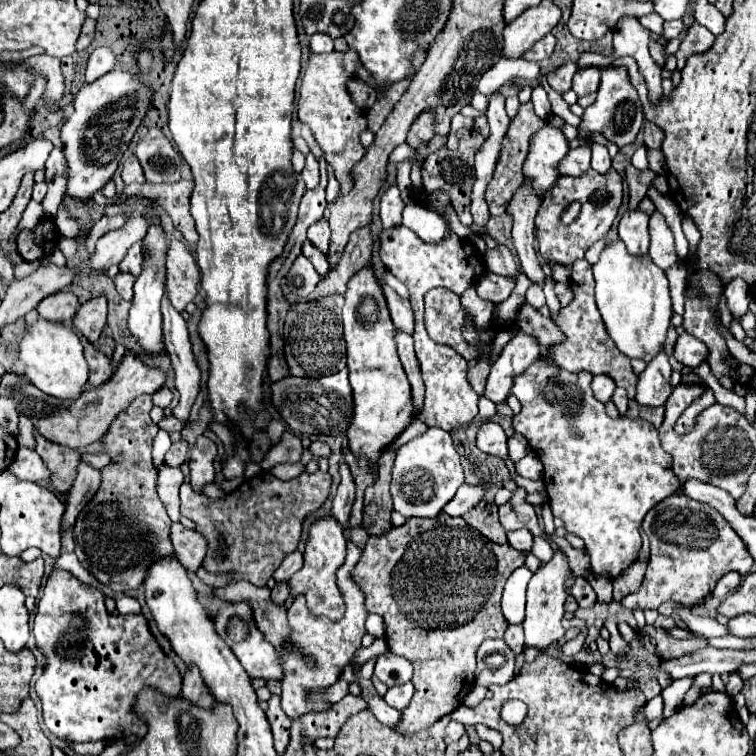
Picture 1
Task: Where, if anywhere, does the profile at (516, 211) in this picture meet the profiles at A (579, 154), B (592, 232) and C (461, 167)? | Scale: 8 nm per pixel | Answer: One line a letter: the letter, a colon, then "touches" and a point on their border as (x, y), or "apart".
A: apart
B: touches (534, 231)
C: apart

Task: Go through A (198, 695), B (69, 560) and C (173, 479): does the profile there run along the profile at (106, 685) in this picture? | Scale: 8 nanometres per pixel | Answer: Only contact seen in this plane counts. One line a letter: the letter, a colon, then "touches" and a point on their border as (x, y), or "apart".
A: touches (180, 687)
B: touches (76, 577)
C: apart

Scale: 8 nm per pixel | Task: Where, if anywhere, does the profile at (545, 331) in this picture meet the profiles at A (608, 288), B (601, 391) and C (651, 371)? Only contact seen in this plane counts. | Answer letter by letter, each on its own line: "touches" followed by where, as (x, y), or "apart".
A: apart
B: apart
C: apart

